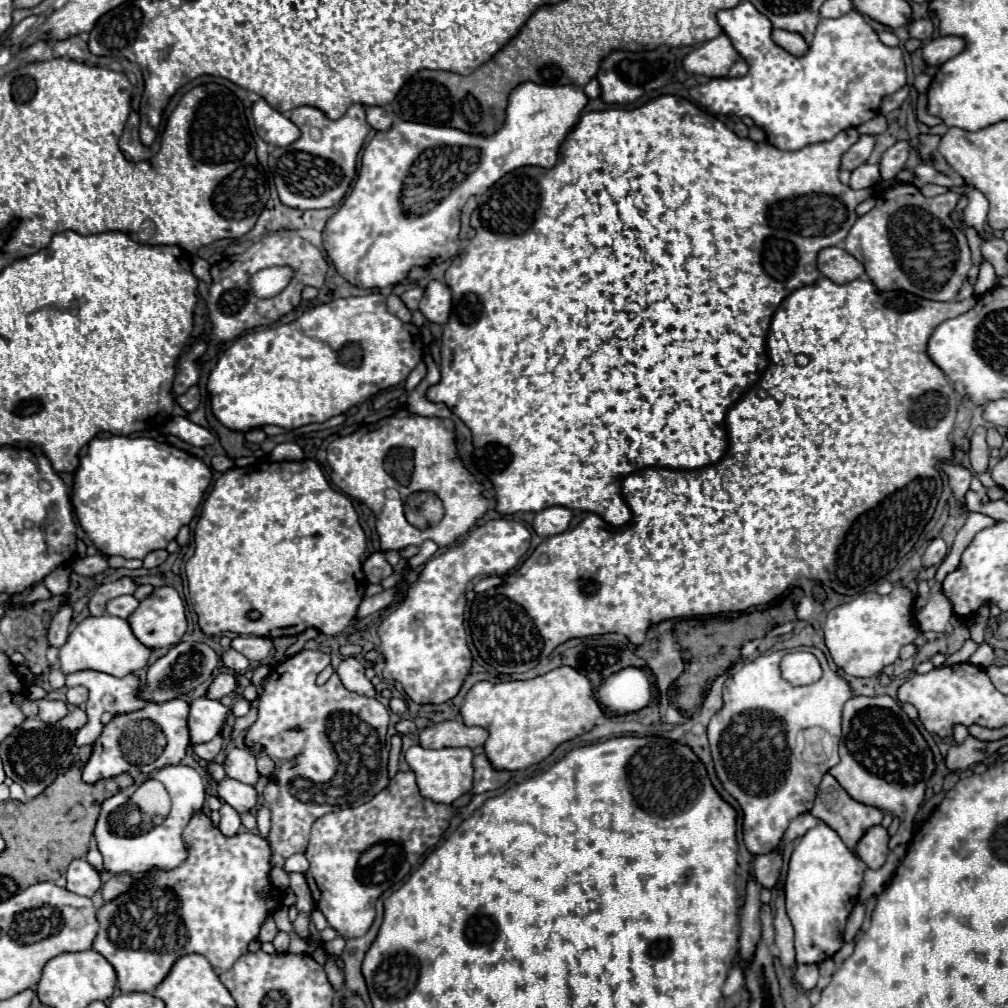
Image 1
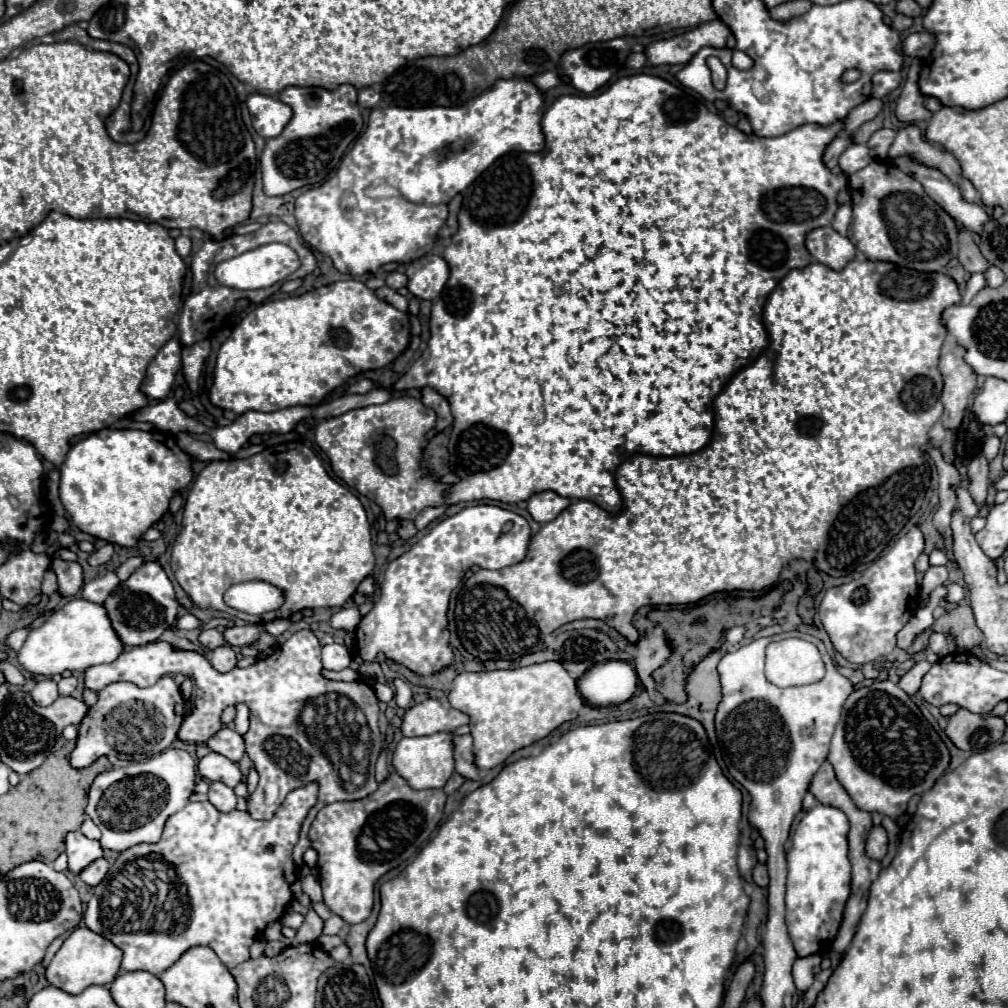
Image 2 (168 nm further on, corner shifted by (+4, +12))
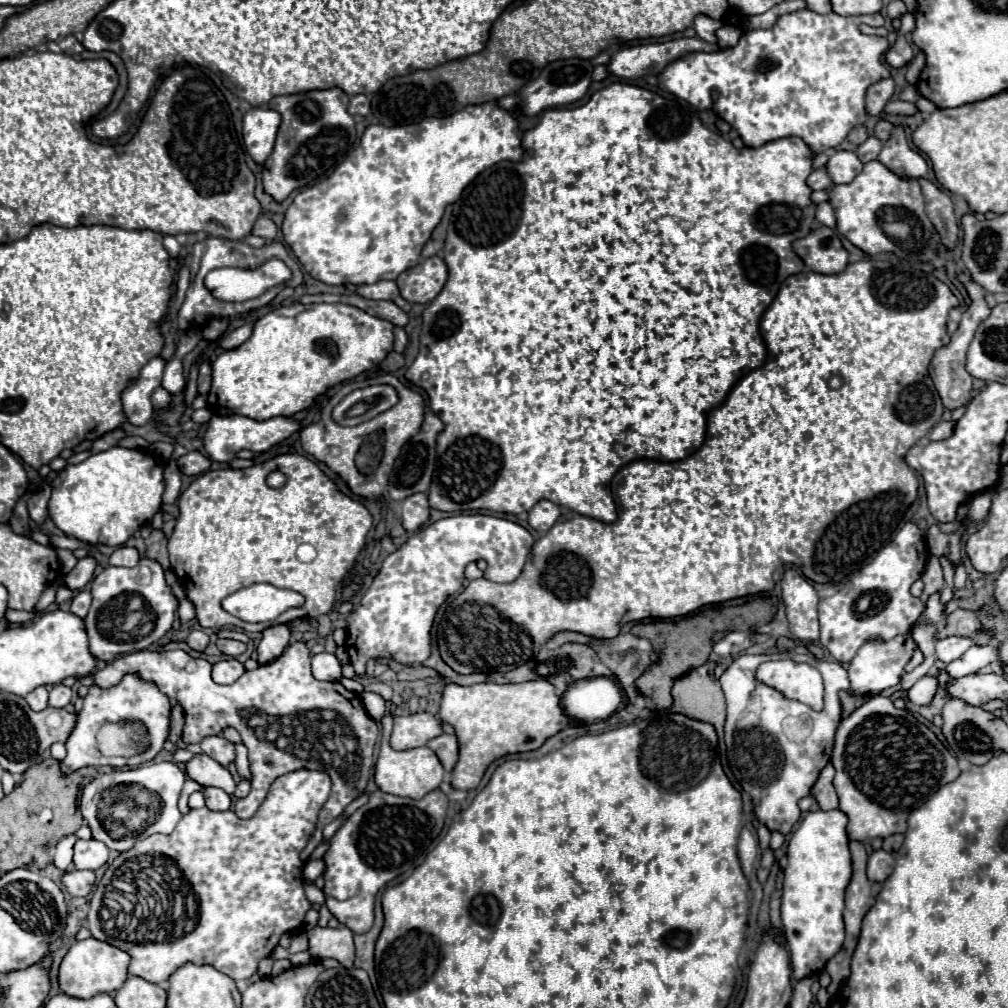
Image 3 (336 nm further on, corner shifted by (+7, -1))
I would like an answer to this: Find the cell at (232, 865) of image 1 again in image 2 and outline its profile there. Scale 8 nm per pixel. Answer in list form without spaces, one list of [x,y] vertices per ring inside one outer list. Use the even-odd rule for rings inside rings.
[[[309,784],[309,786],[303,786],[303,788],[297,788],[293,792],[289,792],[289,796],[285,798],[281,810],[277,810],[277,814],[271,818],[271,820],[253,820],[249,816],[249,812],[239,812],[239,810],[233,810],[229,814],[221,814],[211,802],[189,802],[183,810],[179,810],[177,814],[173,814],[167,824],[165,824],[165,830],[163,830],[163,838],[161,842],[157,844],[141,844],[141,846],[133,846],[129,850],[125,850],[125,854],[119,854],[119,858],[115,860],[115,864],[109,868],[109,874],[103,878],[103,882],[99,886],[93,888],[93,896],[91,900],[87,902],[87,910],[85,910],[85,926],[93,932],[97,932],[99,936],[111,940],[121,952],[123,952],[123,962],[121,962],[121,968],[127,970],[127,972],[133,972],[133,970],[145,970],[145,972],[151,972],[155,976],[159,976],[161,972],[165,972],[171,964],[175,964],[179,960],[179,956],[193,948],[193,946],[209,946],[215,950],[215,954],[219,956],[219,960],[233,968],[241,962],[245,962],[249,958],[249,946],[251,942],[255,940],[255,936],[259,932],[265,930],[265,926],[271,922],[271,920],[277,920],[283,916],[287,904],[291,902],[291,890],[289,886],[293,884],[293,880],[297,880],[297,874],[299,870],[293,866],[293,860],[291,860],[291,850],[295,846],[295,842],[299,840],[299,828],[309,812],[309,808],[317,802],[317,786]]]

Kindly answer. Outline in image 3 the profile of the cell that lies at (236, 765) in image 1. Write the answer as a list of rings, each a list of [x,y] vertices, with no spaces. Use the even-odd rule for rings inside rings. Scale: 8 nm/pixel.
[[[210,735],[210,737],[202,739],[200,745],[208,757],[212,757],[214,761],[218,761],[224,767],[234,761],[234,745],[220,735]]]

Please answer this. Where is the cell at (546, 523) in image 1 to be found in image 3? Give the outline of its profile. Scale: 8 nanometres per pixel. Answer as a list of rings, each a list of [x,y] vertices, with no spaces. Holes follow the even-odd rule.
[[[538,501],[530,509],[528,523],[530,523],[532,529],[536,529],[540,533],[546,533],[556,523],[558,517],[560,517],[560,507],[556,503],[552,503],[552,501]]]

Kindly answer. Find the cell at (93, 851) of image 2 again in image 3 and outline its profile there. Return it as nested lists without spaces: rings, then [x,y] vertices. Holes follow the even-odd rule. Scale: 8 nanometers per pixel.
[[[96,839],[78,841],[74,847],[74,867],[76,869],[98,869],[108,861],[110,849]]]

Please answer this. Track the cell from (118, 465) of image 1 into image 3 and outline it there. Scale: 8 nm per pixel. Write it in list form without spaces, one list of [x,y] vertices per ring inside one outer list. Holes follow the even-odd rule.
[[[112,447],[108,451],[90,455],[86,461],[78,465],[66,465],[58,477],[52,481],[52,497],[48,501],[48,517],[54,521],[58,529],[66,535],[94,543],[94,545],[110,545],[118,547],[126,543],[126,539],[140,527],[142,521],[150,519],[162,505],[164,493],[164,477],[162,465],[146,451],[140,449],[124,449]]]

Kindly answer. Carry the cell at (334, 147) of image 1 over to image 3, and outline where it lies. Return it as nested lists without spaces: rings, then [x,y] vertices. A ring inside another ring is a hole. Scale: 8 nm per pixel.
[[[338,87],[270,99],[268,107],[280,113],[282,123],[274,151],[264,163],[262,183],[266,193],[270,193],[276,201],[284,201],[298,187],[318,183],[318,179],[330,175],[346,153],[352,151],[356,143],[356,129],[352,115],[346,111],[348,99],[350,97]]]

